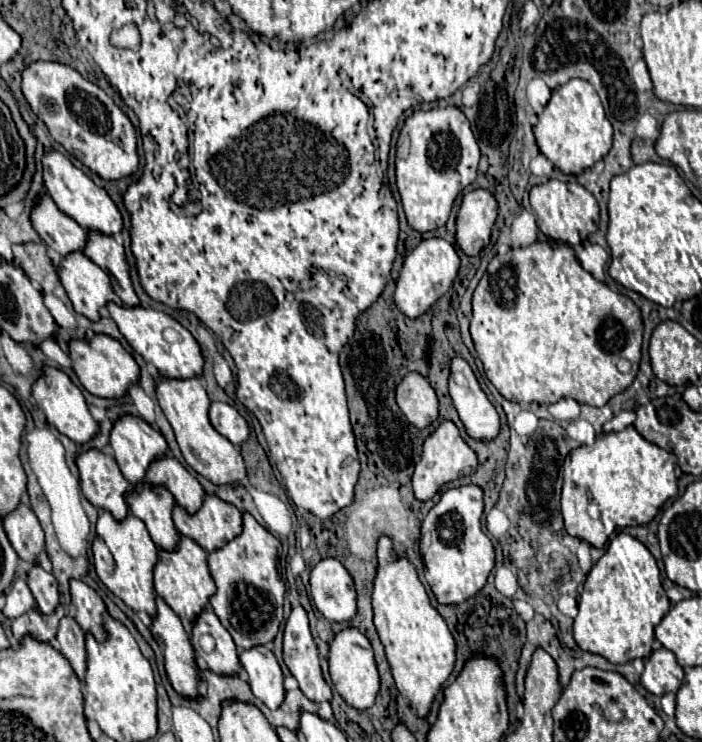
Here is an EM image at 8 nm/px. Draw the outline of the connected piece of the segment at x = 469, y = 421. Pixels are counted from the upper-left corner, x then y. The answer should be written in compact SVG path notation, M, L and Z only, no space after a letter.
M463 358L451 362L449 394L457 408L457 414L473 440L491 442L501 432L499 414L481 390L471 366Z

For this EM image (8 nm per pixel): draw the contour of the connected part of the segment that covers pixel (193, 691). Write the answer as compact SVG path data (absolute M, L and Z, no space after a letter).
M157 598L157 618L153 618L151 632L165 654L167 678L169 678L171 686L175 688L175 692L185 696L185 698L191 698L191 700L199 698L199 688L197 688L199 686L199 674L197 674L197 662L195 662L195 654L193 654L191 636L185 630L185 626L181 624L181 618L161 598Z

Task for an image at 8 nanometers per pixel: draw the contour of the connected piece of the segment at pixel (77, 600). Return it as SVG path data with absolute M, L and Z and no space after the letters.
M81 580L69 582L69 588L71 588L69 590L71 592L71 602L77 608L75 620L79 622L79 626L85 632L91 632L95 638L101 638L101 630L99 630L99 626L91 618L91 612L105 612L105 604L103 604L101 596L91 586L87 586Z

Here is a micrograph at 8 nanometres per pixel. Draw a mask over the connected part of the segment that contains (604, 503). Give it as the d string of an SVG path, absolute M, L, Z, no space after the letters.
M633 426L621 432L603 432L591 446L571 450L565 460L565 480L561 494L561 514L565 530L603 548L617 528L647 524L659 508L677 494L677 458L637 434Z

